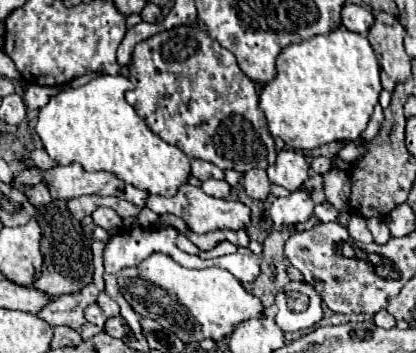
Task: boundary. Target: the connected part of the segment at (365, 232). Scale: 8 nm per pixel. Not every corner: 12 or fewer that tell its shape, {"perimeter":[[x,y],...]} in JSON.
{"perimeter":[[352,216],[348,232],[354,240],[372,242],[372,232],[362,216]]}

